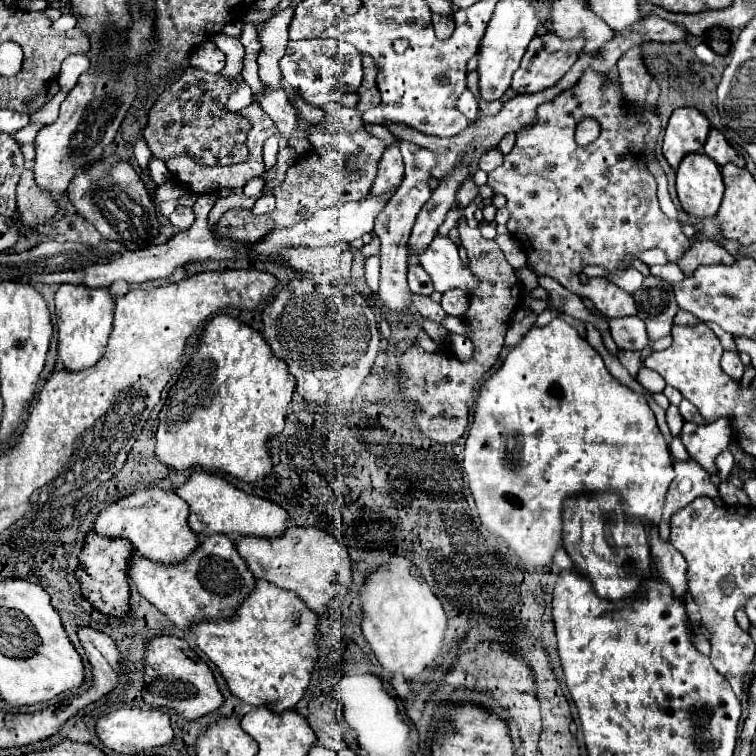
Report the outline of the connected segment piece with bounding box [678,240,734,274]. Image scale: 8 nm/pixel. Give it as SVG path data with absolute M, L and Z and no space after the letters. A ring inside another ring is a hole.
M696 240L690 250L678 260L678 266L684 274L694 274L698 266L712 266L712 264L732 264L734 256L726 252L724 246L720 246L714 240Z

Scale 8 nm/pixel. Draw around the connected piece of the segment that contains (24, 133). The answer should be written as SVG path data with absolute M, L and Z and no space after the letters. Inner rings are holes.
M28 122L22 130L18 130L18 132L14 134L14 138L18 138L16 142L18 142L18 144L30 144L30 142L34 142L34 138L36 138L36 134L38 134L38 130L40 130L42 126L44 126L42 122Z

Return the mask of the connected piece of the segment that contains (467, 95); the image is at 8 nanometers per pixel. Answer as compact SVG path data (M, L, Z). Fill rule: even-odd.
M464 90L456 102L456 108L470 120L474 122L476 120L476 114L478 114L478 100L474 98L474 94L470 90Z

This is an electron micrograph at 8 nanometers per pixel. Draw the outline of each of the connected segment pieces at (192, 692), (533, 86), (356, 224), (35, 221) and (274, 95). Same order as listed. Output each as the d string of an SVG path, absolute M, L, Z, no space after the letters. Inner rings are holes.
M156 636L148 642L144 652L144 688L142 698L152 708L168 708L196 720L220 708L222 694L216 686L214 674L208 664L194 654L194 650L176 636Z
M554 32L534 36L522 58L522 66L514 72L514 80L512 80L514 86L518 84L520 94L530 94L530 92L538 92L538 90L554 86L570 70L570 66L578 60L582 46L584 46L582 38L572 38L570 42L562 42Z
M394 190L386 192L386 194L368 194L366 198L362 198L358 202L348 202L344 206L332 206L332 208L318 210L312 218L306 218L306 220L298 222L294 228L272 230L252 250L258 252L258 254L262 254L262 256L274 256L278 250L282 250L286 246L332 246L338 240L352 242L356 238L362 238L364 234L372 232L374 218L382 212L382 208L386 206L386 200L390 200L390 194L394 194Z
M24 170L18 182L18 212L24 226L38 228L40 224L46 224L58 210L58 204L54 202L50 190L38 188L34 180L32 170Z
M266 86L260 98L260 108L276 122L282 138L288 140L292 130L298 126L298 118L296 118L296 110L288 104L286 90L270 90Z

